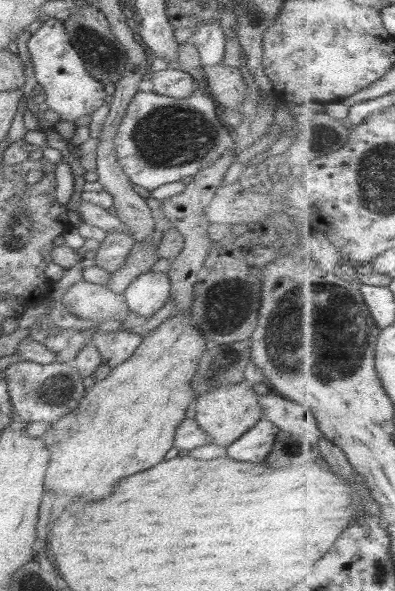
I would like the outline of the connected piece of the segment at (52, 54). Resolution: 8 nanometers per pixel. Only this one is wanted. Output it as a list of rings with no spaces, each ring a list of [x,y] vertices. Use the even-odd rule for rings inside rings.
[[[48,18],[43,24],[30,33],[26,41],[33,74],[37,84],[44,89],[47,108],[56,112],[63,121],[73,124],[73,120],[92,114],[99,105],[103,104],[103,84],[90,76],[83,65],[81,56],[70,44],[68,33],[63,24],[56,18]]]

